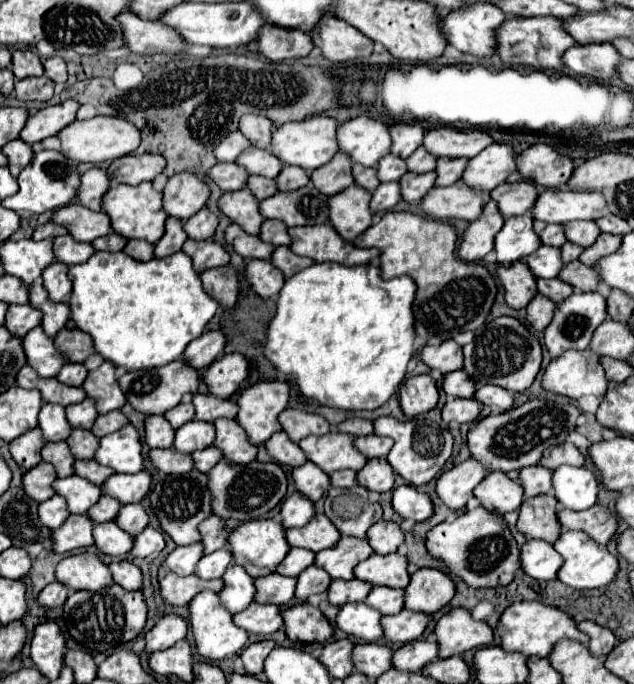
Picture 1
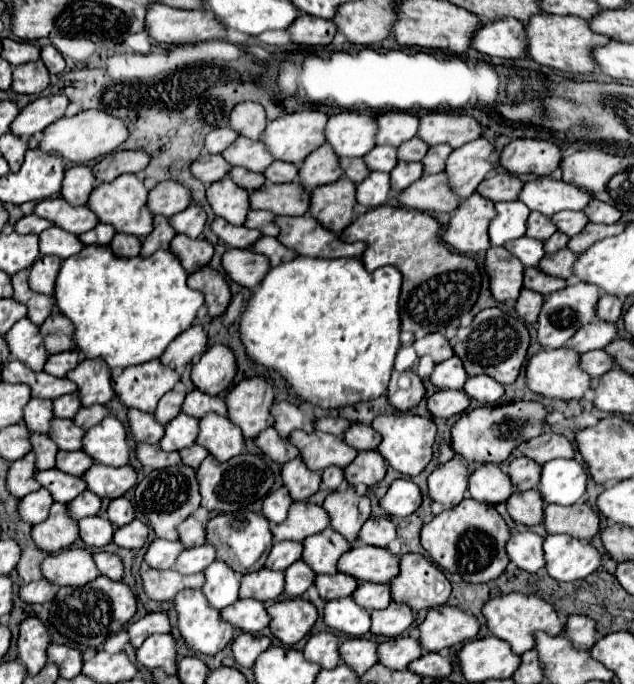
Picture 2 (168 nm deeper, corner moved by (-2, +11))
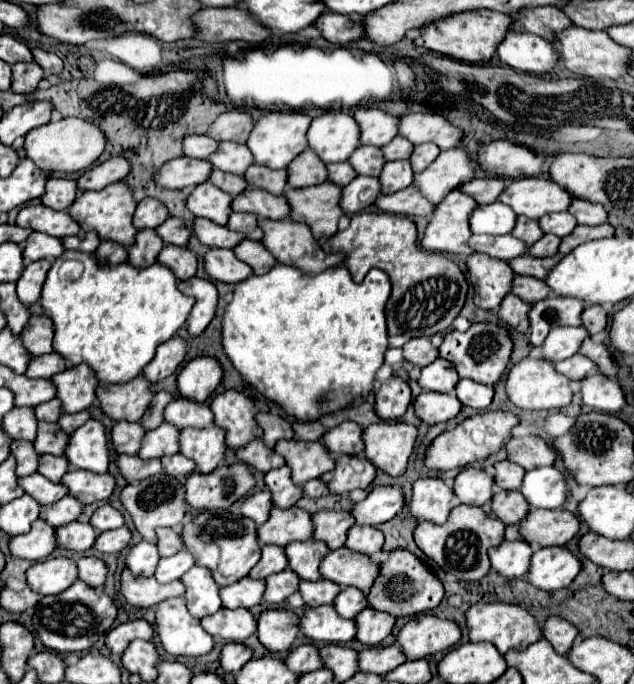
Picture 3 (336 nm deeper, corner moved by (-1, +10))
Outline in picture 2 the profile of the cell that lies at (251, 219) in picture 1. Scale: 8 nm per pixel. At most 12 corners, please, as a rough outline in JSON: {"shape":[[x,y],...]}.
{"shape":[[228,176],[210,184],[216,216],[236,226],[250,212],[248,190]]}

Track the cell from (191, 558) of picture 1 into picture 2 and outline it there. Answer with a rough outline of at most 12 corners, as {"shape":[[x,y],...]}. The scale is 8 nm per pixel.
{"shape":[[154,540],[144,560],[158,570],[174,568],[182,542]]}

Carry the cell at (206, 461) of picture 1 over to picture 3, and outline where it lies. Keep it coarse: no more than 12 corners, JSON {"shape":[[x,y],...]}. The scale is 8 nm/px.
{"shape":[[181,453],[163,457],[163,471],[171,477],[195,471],[193,461]]}

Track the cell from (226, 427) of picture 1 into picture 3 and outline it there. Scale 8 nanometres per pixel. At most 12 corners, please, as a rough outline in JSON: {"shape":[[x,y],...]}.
{"shape":[[181,429],[179,453],[211,473],[225,455],[225,431]]}

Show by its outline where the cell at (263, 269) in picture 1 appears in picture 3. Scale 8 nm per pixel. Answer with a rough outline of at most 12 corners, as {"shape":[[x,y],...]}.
{"shape":[[209,249],[203,267],[211,279],[239,283],[253,273],[231,249]]}

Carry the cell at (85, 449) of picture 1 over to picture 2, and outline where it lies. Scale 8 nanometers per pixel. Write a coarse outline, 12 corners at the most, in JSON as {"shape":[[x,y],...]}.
{"shape":[[54,418],[48,436],[60,450],[82,450],[86,432],[74,420]]}

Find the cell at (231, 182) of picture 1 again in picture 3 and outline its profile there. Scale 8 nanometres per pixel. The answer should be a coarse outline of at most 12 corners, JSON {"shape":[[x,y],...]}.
{"shape":[[177,157],[153,181],[163,189],[187,189],[207,181],[207,161]]}

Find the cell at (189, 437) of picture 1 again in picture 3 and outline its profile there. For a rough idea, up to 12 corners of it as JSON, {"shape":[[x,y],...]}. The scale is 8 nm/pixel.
{"shape":[[173,425],[145,433],[137,455],[161,459],[177,453]]}

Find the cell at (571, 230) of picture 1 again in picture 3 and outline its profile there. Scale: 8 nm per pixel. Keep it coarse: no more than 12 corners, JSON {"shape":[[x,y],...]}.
{"shape":[[553,213],[539,219],[543,233],[565,237],[575,229],[573,215]]}

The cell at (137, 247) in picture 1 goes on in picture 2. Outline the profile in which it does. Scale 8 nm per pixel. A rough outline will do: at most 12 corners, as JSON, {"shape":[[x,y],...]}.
{"shape":[[116,234],[110,248],[116,256],[140,254],[142,240],[132,234]]}

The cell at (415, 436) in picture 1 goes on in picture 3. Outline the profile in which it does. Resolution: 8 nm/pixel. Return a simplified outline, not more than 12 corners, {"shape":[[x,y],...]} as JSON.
{"shape":[[375,423],[363,431],[365,457],[389,475],[407,469],[417,429]]}

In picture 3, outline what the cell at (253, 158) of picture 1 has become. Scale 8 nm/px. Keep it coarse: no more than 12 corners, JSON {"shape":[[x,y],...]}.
{"shape":[[221,141],[209,155],[215,169],[243,175],[253,163],[247,145]]}

